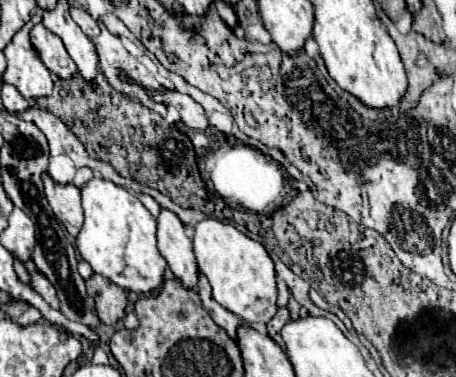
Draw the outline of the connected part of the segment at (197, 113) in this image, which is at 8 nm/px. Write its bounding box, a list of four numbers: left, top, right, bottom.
[155,91,209,131]

